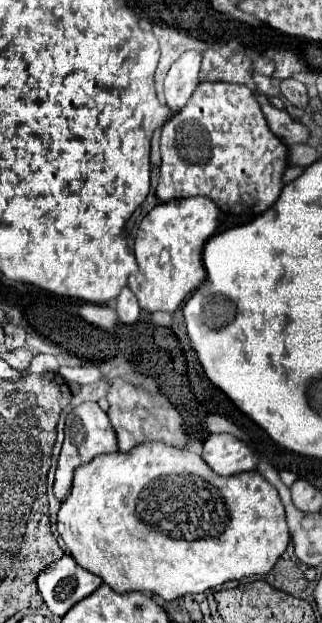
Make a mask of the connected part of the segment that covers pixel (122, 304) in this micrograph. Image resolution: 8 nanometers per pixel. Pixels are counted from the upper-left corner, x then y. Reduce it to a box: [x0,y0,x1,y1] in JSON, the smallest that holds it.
[115,287,141,325]

